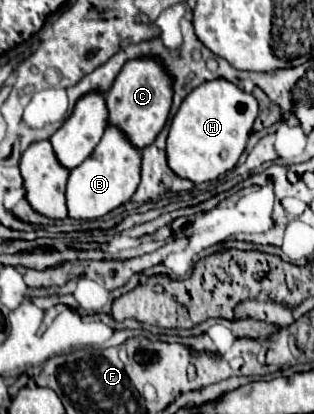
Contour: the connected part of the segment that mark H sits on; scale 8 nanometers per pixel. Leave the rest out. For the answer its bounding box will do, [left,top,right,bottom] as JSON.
[167,80,257,184]

